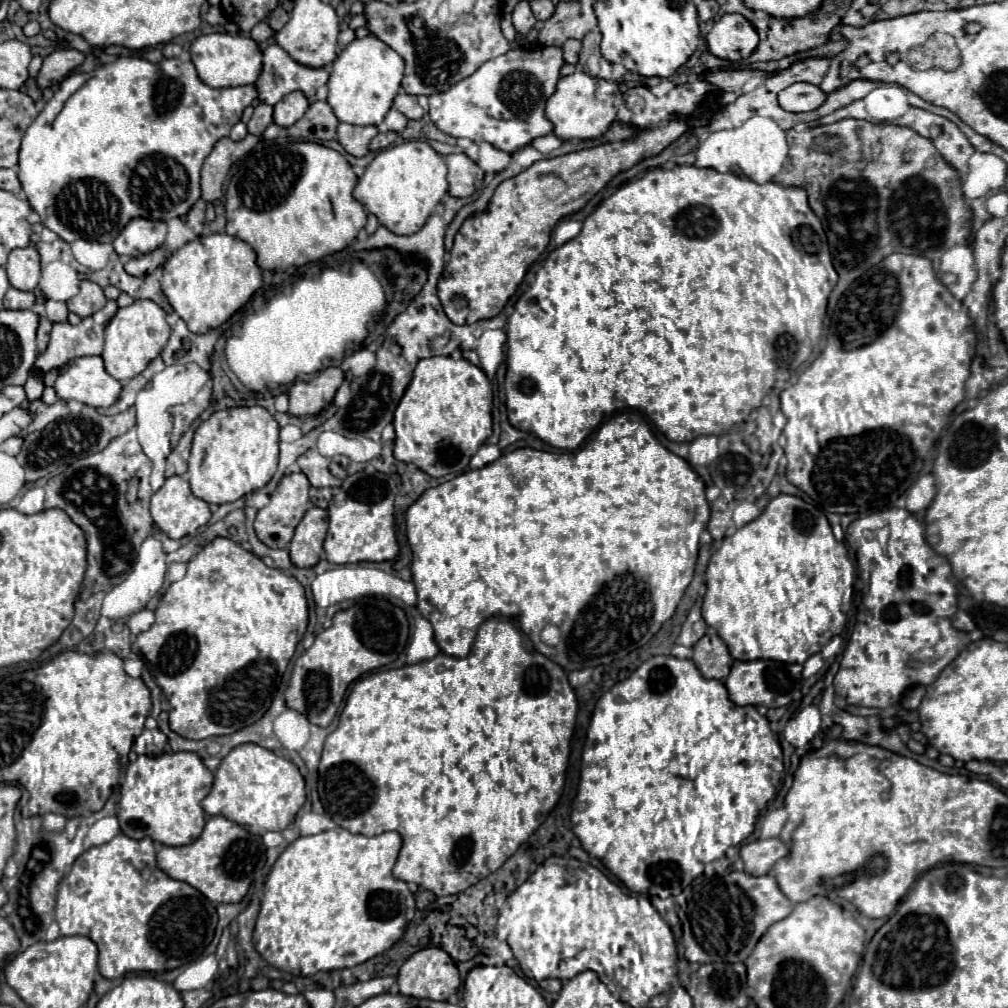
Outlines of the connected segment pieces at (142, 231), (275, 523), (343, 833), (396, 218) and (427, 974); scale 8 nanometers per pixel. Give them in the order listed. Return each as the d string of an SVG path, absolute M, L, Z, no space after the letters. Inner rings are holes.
M131 219L127 227L117 235L113 247L119 255L137 257L143 253L151 253L163 245L167 235L165 221L151 221L151 219Z
M291 473L285 475L281 479L281 483L277 485L277 489L271 493L271 501L269 505L265 505L263 509L259 509L257 517L255 517L255 531L257 537L271 549L283 549L289 545L289 541L293 539L293 531L299 525L299 521L303 519L305 511L309 509L309 481L303 473Z
M343 827L315 835L301 835L301 829L299 831L299 839L295 839L279 855L267 875L261 911L253 931L253 945L257 953L281 971L307 977L319 971L355 967L387 951L397 939L401 939L415 911L413 893L407 883L395 879L391 873L401 849L401 835L397 831L389 831L365 837L351 835Z
M405 141L379 151L353 189L353 197L373 213L381 225L395 231L395 235L413 235L419 231L445 193L447 167L441 155L425 141Z
M429 947L411 955L399 975L399 993L417 999L447 1001L449 995L457 993L461 977L455 961L443 949Z

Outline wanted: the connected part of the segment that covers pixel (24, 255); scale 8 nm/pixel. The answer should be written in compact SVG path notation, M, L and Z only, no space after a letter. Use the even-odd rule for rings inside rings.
M25 247L25 249L13 249L7 261L7 277L9 283L15 289L21 291L33 291L39 283L41 277L41 267L39 267L39 253L35 247Z

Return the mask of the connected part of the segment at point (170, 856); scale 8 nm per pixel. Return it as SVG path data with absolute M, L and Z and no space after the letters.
M217 815L209 817L201 837L195 839L191 845L185 847L165 845L157 853L157 863L171 879L189 883L191 887L201 891L209 901L239 903L251 885L251 875L255 865L259 863L259 857L261 847L255 843L255 839L237 823Z

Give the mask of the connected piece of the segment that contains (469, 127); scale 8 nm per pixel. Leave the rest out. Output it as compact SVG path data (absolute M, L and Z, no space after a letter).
M517 47L509 53L489 59L471 77L453 85L445 93L429 97L431 121L451 137L467 137L471 141L489 141L497 149L515 151L529 141L551 133L553 125L545 119L545 101L555 91L559 69L563 67L559 47Z

